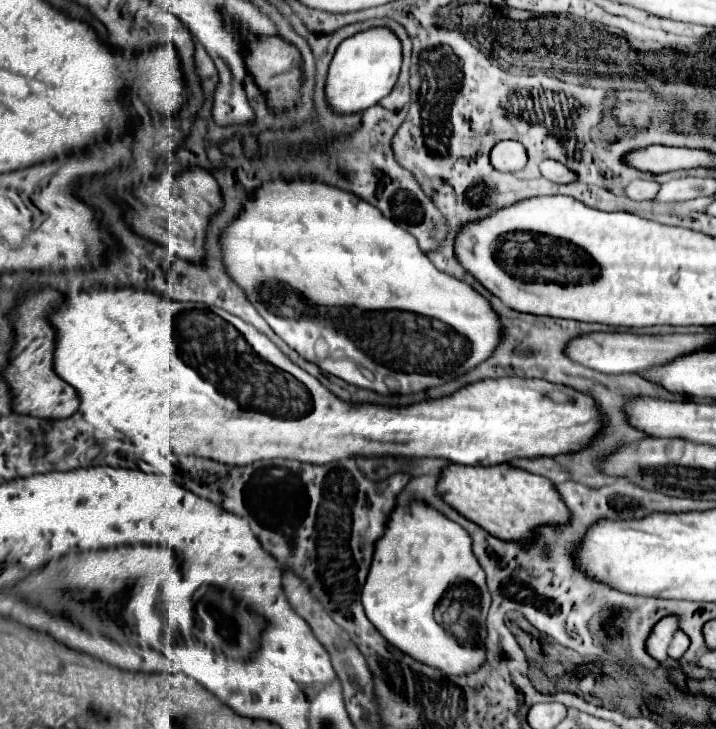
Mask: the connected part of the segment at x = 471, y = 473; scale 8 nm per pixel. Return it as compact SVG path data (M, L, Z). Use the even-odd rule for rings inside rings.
M449 464L441 470L441 476L437 480L437 494L467 520L505 540L529 540L535 526L547 522L563 524L569 520L569 510L565 508L561 496L555 492L553 484L547 478L535 476L521 468L513 468L509 464Z

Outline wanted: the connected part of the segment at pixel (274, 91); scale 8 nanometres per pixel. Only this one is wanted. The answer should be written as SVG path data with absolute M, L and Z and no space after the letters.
M277 36L253 40L247 56L247 70L255 78L257 86L269 96L269 104L275 112L293 106L297 102L301 86L301 58L299 52L293 46L289 46L285 40Z

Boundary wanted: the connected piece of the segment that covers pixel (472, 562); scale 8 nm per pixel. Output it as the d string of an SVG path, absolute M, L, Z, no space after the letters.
M405 502L389 514L385 534L375 544L375 556L361 592L361 602L371 624L389 644L429 668L437 668L447 676L467 676L487 662L483 638L487 636L491 592L485 584L485 572L471 552L469 534L427 504Z

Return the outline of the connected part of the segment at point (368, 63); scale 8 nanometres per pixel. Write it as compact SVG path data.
M373 28L343 40L331 60L327 82L325 82L325 100L327 106L339 114L361 114L367 108L375 106L385 98L397 82L401 70L401 42L387 28Z

